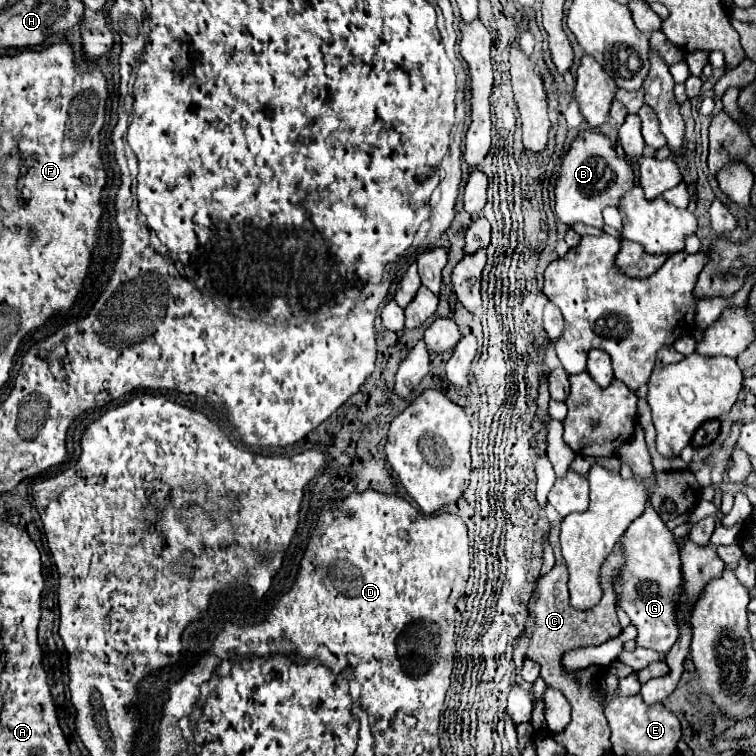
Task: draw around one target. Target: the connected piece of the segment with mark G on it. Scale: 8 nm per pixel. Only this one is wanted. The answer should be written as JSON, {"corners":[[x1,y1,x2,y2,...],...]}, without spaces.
{"corners":[[647,504,645,512,631,522,621,536,621,548,625,564,615,576,617,606,631,618,637,628,637,646,667,652,679,638,679,596,683,590,683,572,679,560,679,548,673,532,659,520,659,514]]}

